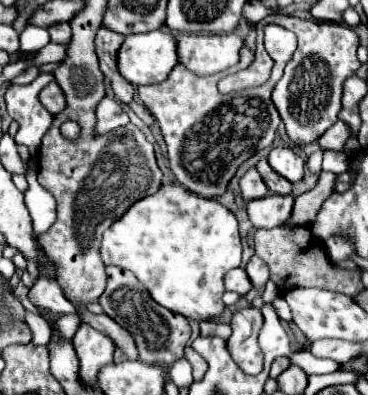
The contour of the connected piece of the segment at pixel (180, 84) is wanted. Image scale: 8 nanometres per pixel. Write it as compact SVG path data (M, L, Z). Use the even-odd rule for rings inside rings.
M277 24L265 26L265 49L271 54L274 66L265 86L259 88L247 88L233 94L219 94L217 82L219 78L223 78L223 72L199 78L185 70L185 66L181 64L177 64L171 70L165 82L139 86L137 92L141 102L157 118L161 126L171 170L179 184L205 198L219 196L225 192L235 170L257 150L273 142L281 118L271 102L271 92L275 82L281 78L285 64L293 56L295 48L297 38L289 30Z

